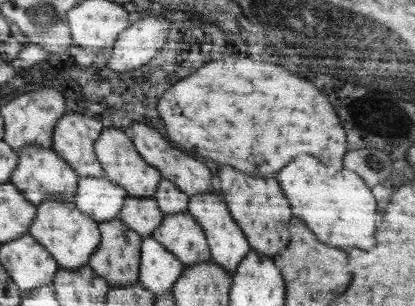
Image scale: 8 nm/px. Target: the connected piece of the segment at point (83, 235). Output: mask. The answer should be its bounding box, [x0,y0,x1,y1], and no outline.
[28,199,102,271]

